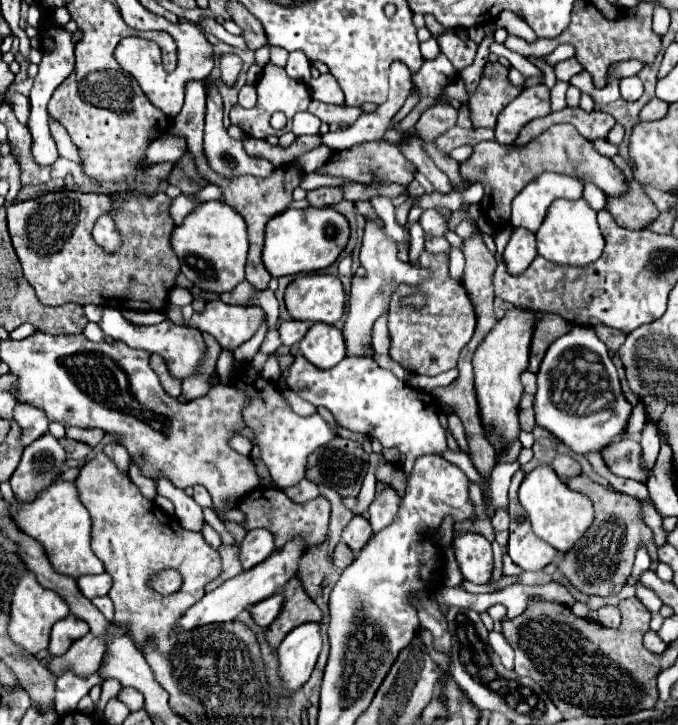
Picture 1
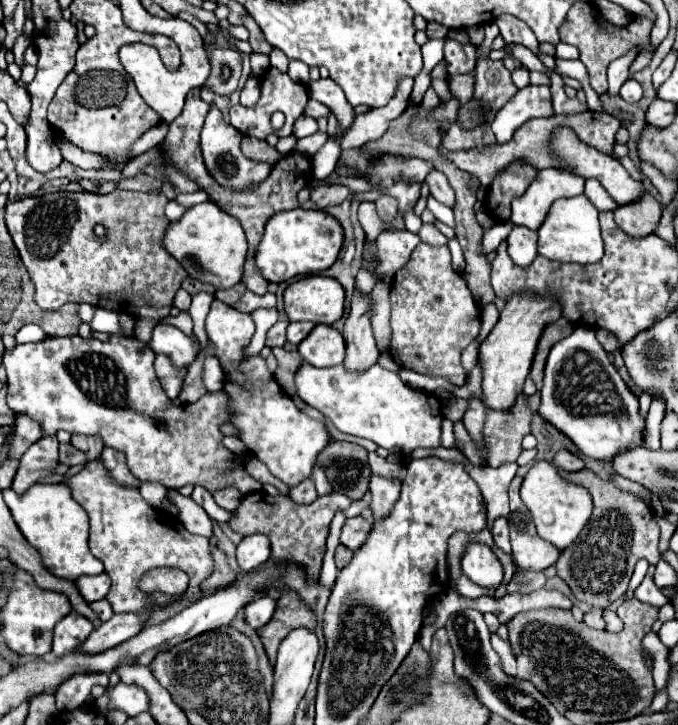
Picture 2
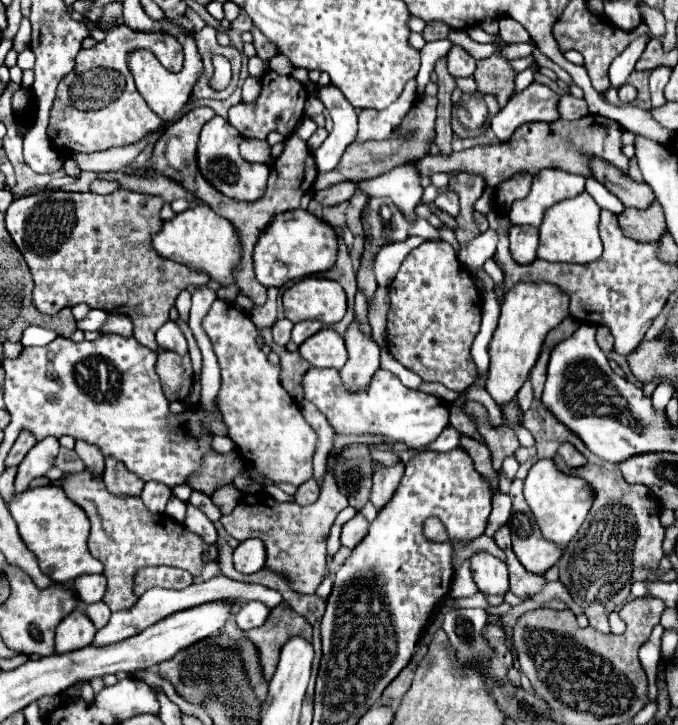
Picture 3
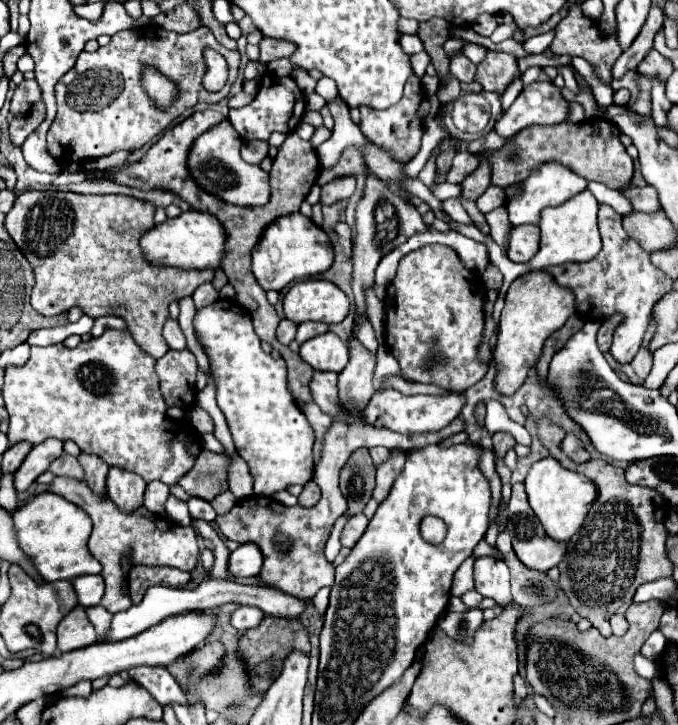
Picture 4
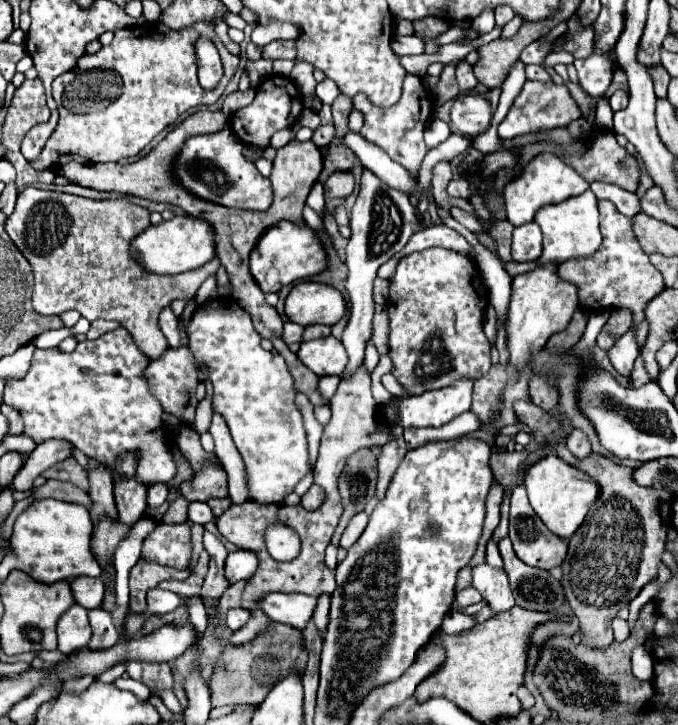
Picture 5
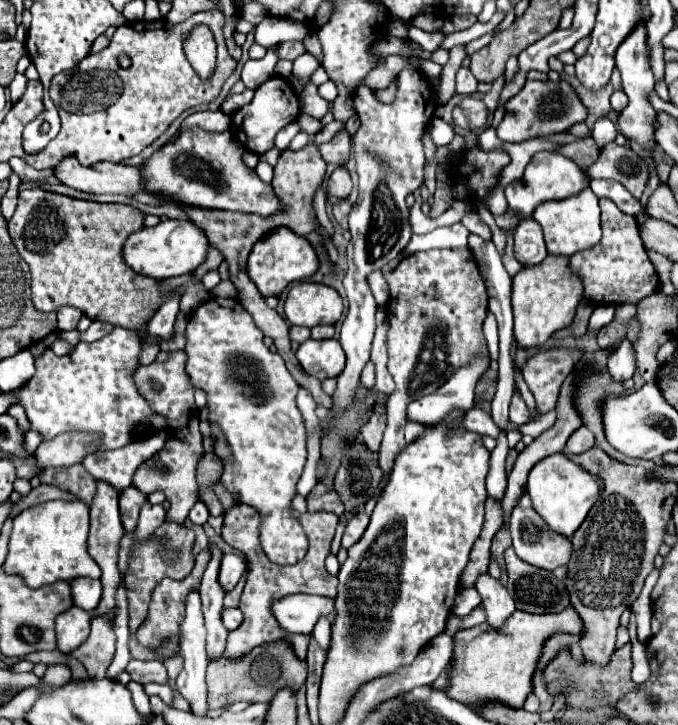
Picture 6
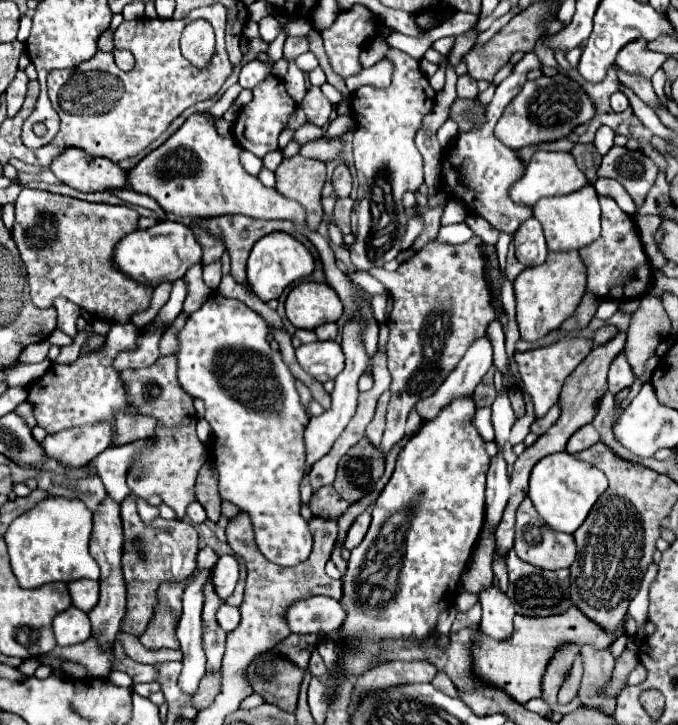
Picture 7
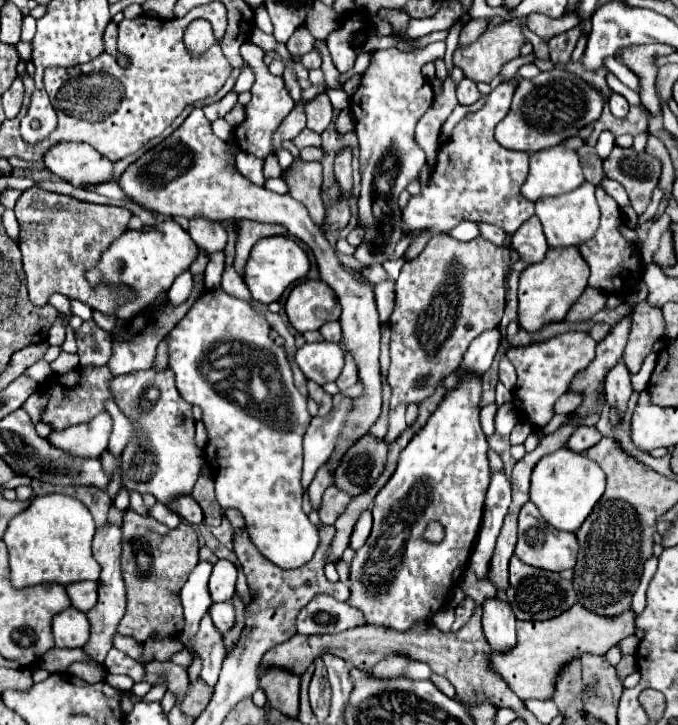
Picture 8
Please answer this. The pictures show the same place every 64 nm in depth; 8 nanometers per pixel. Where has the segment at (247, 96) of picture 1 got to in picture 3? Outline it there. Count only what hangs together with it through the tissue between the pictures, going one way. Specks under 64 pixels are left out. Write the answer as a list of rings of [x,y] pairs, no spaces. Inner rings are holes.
[[[249,76],[242,86],[242,101],[244,103],[254,102],[260,94],[260,82],[258,78]]]

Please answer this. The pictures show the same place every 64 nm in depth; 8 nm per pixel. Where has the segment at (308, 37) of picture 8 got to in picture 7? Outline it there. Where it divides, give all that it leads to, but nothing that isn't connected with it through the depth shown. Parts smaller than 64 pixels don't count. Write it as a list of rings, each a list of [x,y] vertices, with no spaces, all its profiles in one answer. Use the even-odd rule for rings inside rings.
[[[288,38],[284,44],[284,58],[298,58],[308,52],[308,38]]]

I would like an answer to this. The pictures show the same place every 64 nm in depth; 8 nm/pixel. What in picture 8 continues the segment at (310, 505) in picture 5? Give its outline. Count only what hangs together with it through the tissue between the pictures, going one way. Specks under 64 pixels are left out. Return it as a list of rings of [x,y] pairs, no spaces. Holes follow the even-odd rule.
[[[334,484],[324,492],[324,498],[322,498],[322,508],[320,508],[320,520],[322,524],[328,524],[332,526],[336,522],[336,518],[346,510],[350,502],[350,496],[346,492],[340,492]]]

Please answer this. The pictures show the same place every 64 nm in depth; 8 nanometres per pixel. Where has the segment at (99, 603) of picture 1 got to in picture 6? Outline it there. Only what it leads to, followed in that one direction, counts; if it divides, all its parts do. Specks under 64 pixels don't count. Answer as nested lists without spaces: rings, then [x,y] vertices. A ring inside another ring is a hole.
[[[106,616],[92,618],[92,632],[88,640],[70,656],[84,664],[90,678],[106,678],[106,670],[114,658],[114,642],[116,636],[110,620]]]

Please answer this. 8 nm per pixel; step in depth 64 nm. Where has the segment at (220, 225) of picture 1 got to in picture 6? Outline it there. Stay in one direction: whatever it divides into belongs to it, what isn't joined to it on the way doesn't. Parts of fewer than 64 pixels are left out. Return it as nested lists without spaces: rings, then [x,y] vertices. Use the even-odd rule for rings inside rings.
[[[162,220],[154,228],[142,228],[130,234],[122,248],[124,262],[134,272],[154,280],[164,280],[172,276],[182,276],[186,272],[194,272],[206,260],[206,252],[208,252],[206,234],[190,220]]]

